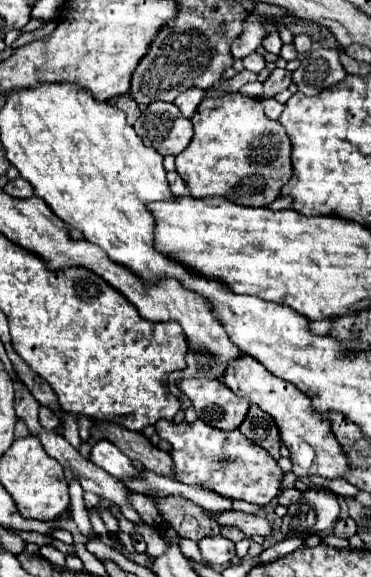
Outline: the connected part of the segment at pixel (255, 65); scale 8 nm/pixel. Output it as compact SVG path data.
M252 52L252 54L250 54L250 56L246 56L242 62L244 62L244 68L246 68L246 70L256 72L256 74L258 74L258 72L262 72L262 70L264 70L264 66L266 66L266 60L264 60L258 52Z

